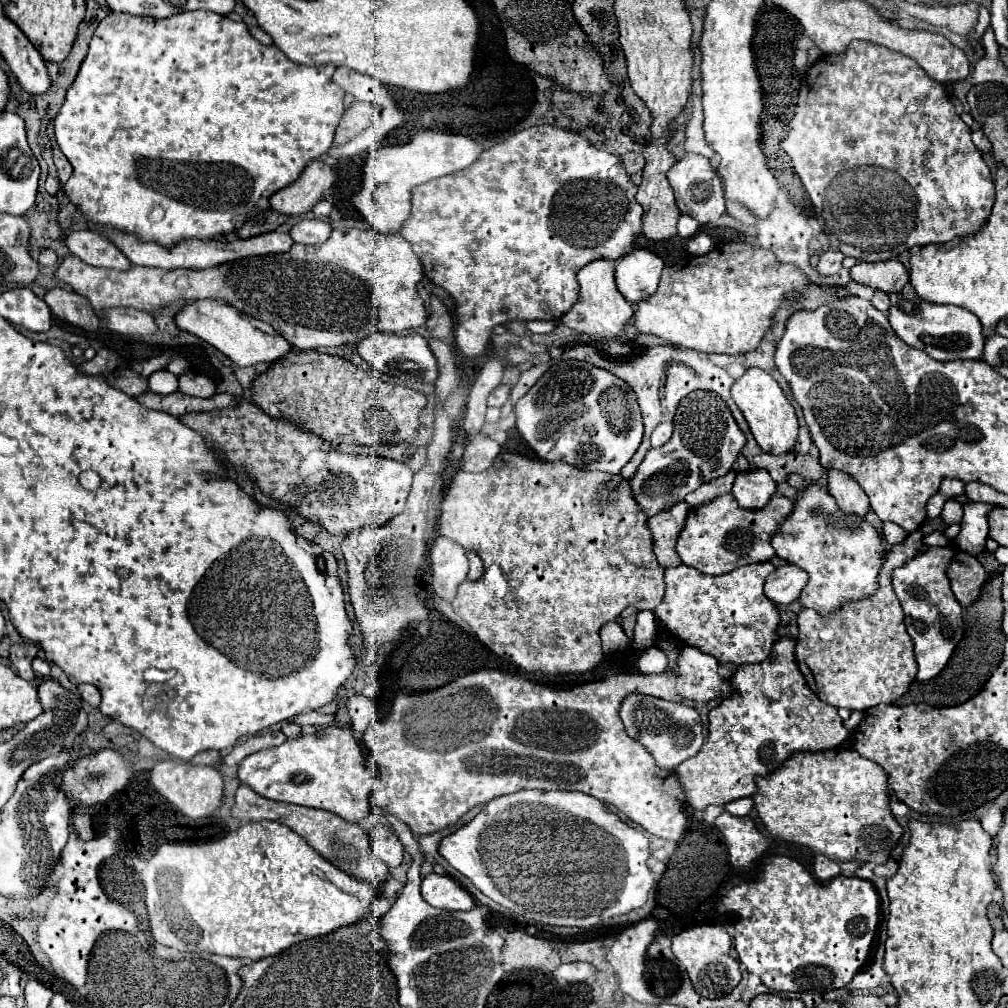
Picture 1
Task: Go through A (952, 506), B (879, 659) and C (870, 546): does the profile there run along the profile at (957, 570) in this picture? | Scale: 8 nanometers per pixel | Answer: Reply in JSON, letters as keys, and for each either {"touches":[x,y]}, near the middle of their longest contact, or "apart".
{"A":"apart","B":"apart","C":"apart"}

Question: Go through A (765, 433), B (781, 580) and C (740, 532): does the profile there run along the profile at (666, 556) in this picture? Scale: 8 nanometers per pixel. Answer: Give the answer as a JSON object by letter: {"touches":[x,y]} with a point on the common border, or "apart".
{"A":"apart","B":"apart","C":{"touches":[678,536]}}

